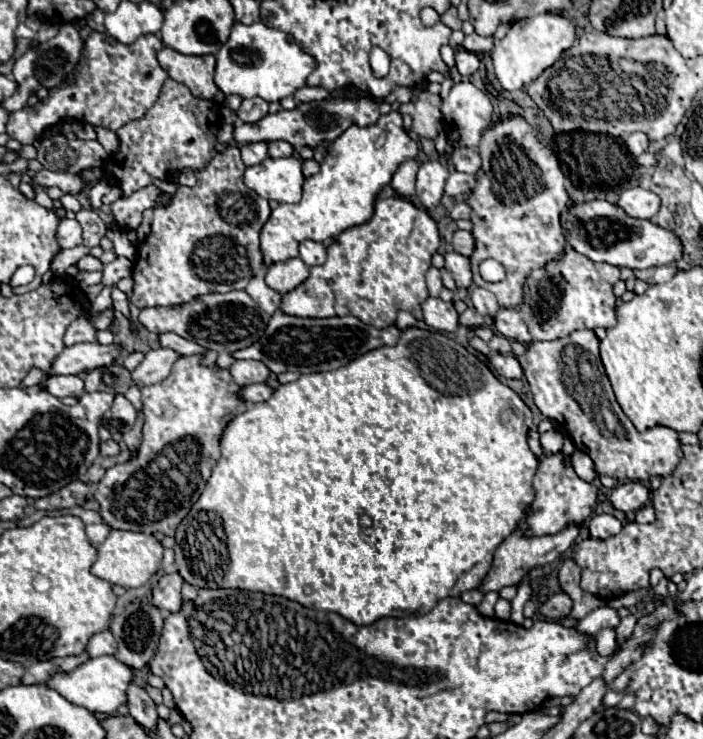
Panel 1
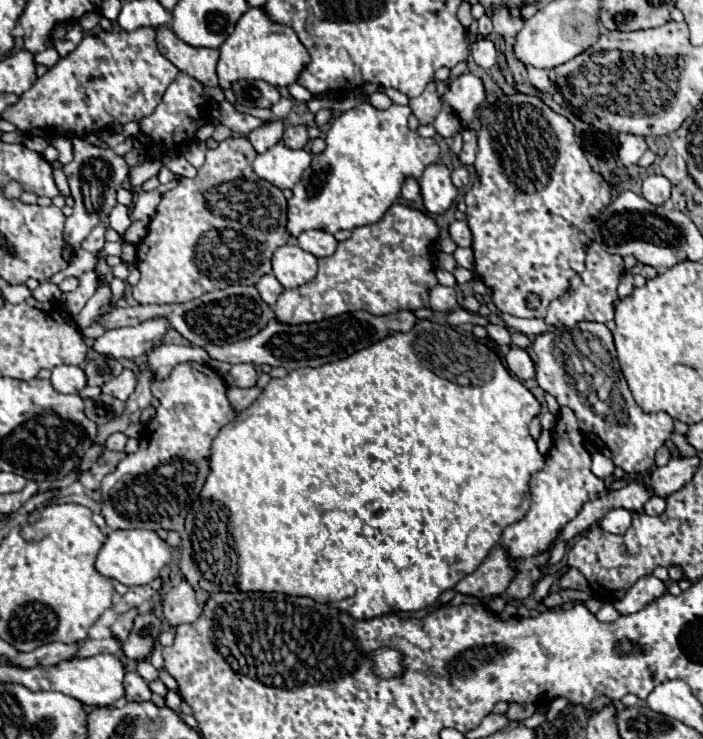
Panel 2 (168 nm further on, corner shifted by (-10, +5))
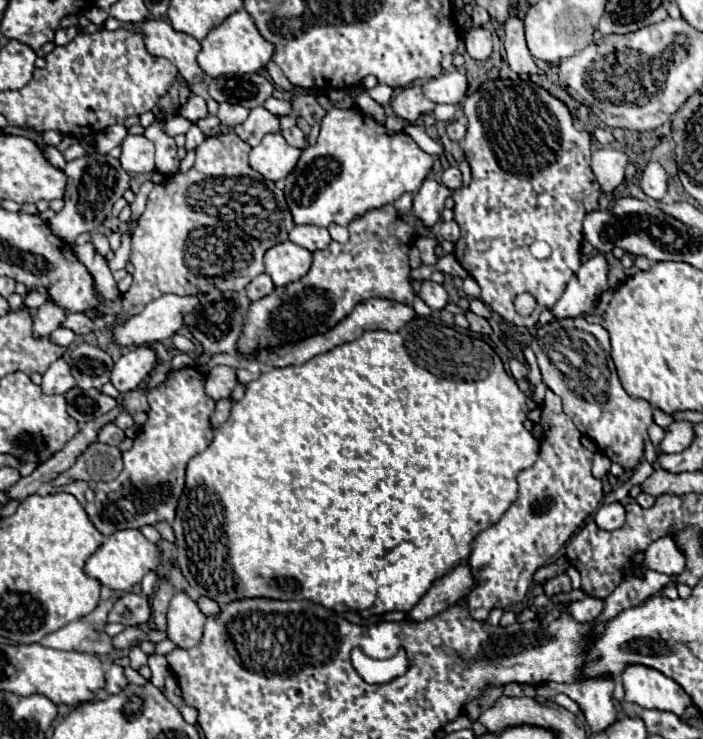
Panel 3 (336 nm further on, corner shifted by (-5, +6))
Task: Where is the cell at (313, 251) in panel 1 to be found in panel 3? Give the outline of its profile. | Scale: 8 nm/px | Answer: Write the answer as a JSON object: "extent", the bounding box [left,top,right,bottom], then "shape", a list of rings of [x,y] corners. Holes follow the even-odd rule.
{"extent":[289,225,331,251],"shape":[[[295,225],[289,233],[289,241],[315,251],[315,249],[325,249],[331,241],[329,231],[325,227],[317,227],[317,225]]]}

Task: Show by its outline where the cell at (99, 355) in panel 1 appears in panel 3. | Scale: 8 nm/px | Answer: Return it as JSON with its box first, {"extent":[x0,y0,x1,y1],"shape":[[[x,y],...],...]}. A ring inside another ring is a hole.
{"extent":[115,295,199,345],"shape":[[[163,295],[151,301],[139,315],[115,329],[117,345],[145,345],[173,337],[185,323],[185,315],[199,305],[199,295]]]}

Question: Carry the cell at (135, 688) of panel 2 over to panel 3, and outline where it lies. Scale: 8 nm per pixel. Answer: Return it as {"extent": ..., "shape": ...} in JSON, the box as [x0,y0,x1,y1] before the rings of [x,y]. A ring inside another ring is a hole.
{"extent":[105,665,127,693],"shape":[[[109,665],[105,671],[105,691],[107,693],[119,693],[127,685],[127,679],[123,675],[123,667]]]}

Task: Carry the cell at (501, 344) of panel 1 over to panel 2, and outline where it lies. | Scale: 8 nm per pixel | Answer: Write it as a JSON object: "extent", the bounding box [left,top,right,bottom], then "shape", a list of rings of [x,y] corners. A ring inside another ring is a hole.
{"extent":[488,324,512,346],"shape":[[[488,324],[488,336],[496,342],[496,344],[500,344],[500,346],[504,346],[504,344],[512,344],[512,334],[510,334],[510,330],[506,328],[506,326],[494,326],[494,324]]]}

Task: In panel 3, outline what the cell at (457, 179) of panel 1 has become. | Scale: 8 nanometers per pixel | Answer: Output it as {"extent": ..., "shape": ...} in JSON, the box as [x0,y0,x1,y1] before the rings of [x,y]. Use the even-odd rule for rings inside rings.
{"extent":[443,167,463,189],"shape":[[[449,167],[443,171],[443,185],[449,189],[459,189],[463,187],[463,179],[461,179],[461,171],[457,167]]]}

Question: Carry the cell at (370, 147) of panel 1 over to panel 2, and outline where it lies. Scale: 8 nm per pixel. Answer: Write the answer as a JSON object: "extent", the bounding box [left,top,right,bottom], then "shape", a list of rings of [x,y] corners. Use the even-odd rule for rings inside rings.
{"extent":[286,104,438,238],"shape":[[[360,104],[352,110],[342,112],[328,136],[326,150],[312,158],[310,168],[302,174],[300,182],[292,188],[294,196],[288,200],[288,224],[286,230],[292,238],[298,238],[306,230],[324,230],[336,234],[338,230],[352,230],[358,226],[378,222],[392,202],[400,196],[400,186],[404,178],[420,178],[424,168],[438,160],[438,144],[434,138],[422,138],[408,128],[408,116],[412,110],[408,106],[392,104],[388,110],[378,110],[370,104]]]}

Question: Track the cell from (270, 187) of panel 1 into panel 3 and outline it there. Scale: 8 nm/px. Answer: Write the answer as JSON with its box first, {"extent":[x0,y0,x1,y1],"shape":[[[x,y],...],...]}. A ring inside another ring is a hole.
{"extent":[249,133,301,181],"shape":[[[267,133],[263,141],[251,149],[249,165],[265,179],[279,181],[295,167],[301,151],[291,147],[281,133]]]}

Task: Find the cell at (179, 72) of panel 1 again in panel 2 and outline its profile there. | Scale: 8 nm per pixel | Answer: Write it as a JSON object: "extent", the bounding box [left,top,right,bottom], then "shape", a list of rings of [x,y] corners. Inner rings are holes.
{"extent":[156,28,220,86],"shape":[[[160,28],[156,30],[158,50],[164,58],[168,58],[180,72],[196,78],[202,86],[218,86],[216,64],[220,52],[214,48],[194,48],[176,38],[172,30]]]}

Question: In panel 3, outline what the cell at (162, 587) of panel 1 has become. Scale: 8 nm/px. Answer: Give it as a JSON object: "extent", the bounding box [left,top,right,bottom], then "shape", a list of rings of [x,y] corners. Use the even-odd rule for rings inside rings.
{"extent":[167,593,207,649],"shape":[[[177,593],[171,599],[167,613],[167,635],[175,643],[175,647],[191,649],[203,637],[205,619],[207,617],[187,593]]]}

